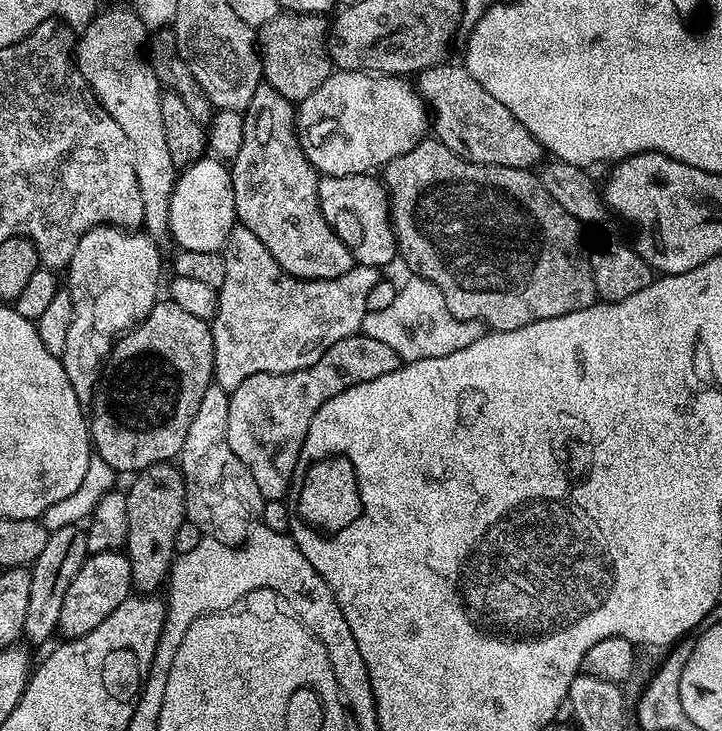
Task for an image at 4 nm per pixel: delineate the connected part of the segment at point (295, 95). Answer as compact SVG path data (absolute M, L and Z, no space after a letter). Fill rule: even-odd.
M281 10L270 22L258 29L258 51L263 83L274 86L287 100L304 100L334 71L328 56L328 30L330 24L324 16L298 14Z

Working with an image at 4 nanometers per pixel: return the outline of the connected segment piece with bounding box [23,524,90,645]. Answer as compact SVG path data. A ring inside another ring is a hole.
M64 524L61 528L53 527L48 534L48 541L43 547L42 554L39 554L36 562L31 565L32 574L30 584L30 607L26 610L26 626L24 627L23 639L29 645L44 644L53 635L57 635L60 619L62 618L62 602L66 602L66 590L70 590L70 582L78 575L78 570L82 570L82 562L90 555L88 551L88 534L83 527L76 524Z

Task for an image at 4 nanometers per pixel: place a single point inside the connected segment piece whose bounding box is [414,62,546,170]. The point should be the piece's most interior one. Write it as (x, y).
(467, 119)

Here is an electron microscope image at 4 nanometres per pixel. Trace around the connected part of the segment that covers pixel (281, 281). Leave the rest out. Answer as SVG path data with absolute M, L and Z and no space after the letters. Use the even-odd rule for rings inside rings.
M243 226L233 228L222 255L226 262L226 282L218 289L220 301L210 327L216 355L214 376L229 394L242 386L246 378L254 378L254 374L282 374L314 366L334 342L357 335L368 312L366 298L374 284L382 279L381 269L356 264L337 280L300 280L282 270L282 266L274 262L274 254L262 246L258 234Z

